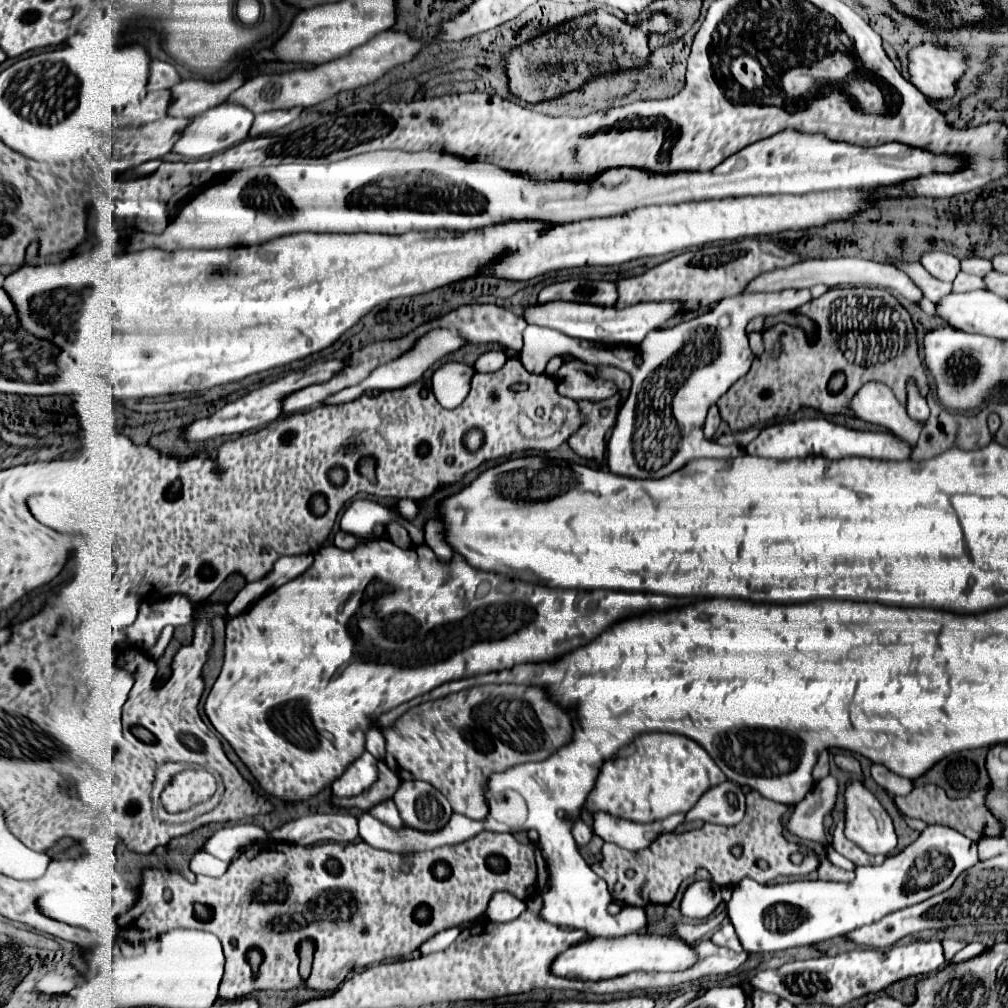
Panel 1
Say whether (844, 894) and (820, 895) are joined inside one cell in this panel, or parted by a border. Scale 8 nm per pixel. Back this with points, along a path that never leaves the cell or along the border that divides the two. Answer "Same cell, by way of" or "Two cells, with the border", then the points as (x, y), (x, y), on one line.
Same cell, by way of (832, 895)

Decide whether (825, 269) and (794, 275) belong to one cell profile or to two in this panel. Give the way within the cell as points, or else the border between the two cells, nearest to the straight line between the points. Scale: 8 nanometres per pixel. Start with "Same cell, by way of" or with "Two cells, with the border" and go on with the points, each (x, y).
Same cell, by way of (809, 273)

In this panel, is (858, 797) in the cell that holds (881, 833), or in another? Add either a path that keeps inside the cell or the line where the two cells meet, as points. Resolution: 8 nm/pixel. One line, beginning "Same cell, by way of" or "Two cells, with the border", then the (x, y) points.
Same cell, by way of (881, 830), (877, 814)

